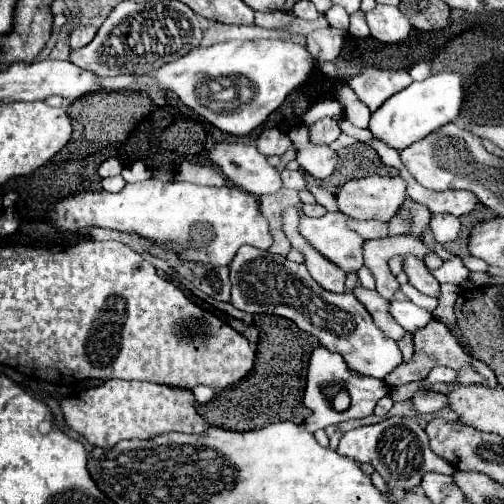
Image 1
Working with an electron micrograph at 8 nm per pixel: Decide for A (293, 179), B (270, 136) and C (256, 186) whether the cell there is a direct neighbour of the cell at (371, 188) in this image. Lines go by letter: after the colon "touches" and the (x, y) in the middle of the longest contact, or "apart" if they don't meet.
A: apart
B: apart
C: apart

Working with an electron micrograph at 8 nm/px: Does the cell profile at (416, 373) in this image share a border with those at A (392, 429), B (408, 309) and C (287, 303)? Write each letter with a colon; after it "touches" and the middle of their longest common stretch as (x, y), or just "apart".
A: apart
B: touches (423, 326)
C: touches (393, 370)

